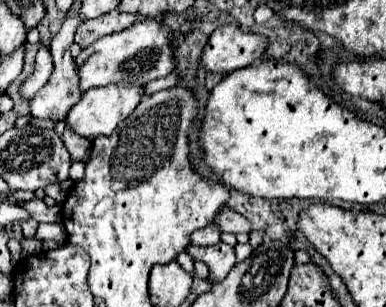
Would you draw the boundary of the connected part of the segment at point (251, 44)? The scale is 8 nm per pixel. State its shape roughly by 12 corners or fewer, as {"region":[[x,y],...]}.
{"region":[[236,24],[212,32],[200,64],[230,74],[260,62],[262,34]]}

